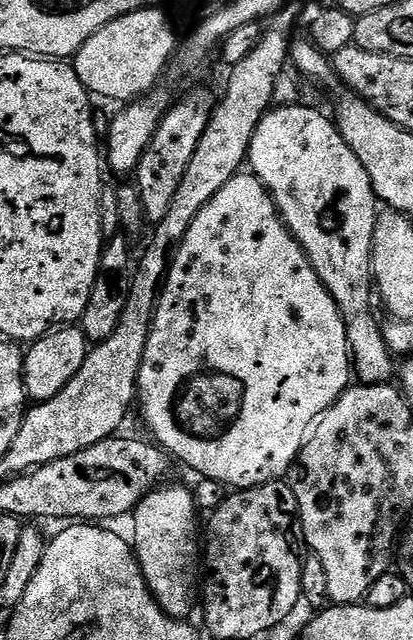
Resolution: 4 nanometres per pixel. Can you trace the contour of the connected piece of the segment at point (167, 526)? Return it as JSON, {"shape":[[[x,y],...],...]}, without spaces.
{"shape":[[[160,485],[139,502],[133,511],[135,518],[135,538],[133,549],[135,557],[139,559],[139,567],[143,579],[147,581],[147,588],[155,597],[156,604],[161,607],[170,618],[187,620],[192,616],[191,609],[197,606],[197,582],[195,586],[195,561],[201,558],[201,542],[195,539],[195,514],[197,507],[194,493],[183,486]]]}

